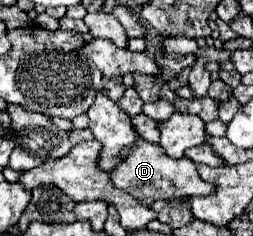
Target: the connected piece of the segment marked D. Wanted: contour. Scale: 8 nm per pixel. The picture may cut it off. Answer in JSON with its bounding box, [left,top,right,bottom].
[111,140,217,206]

